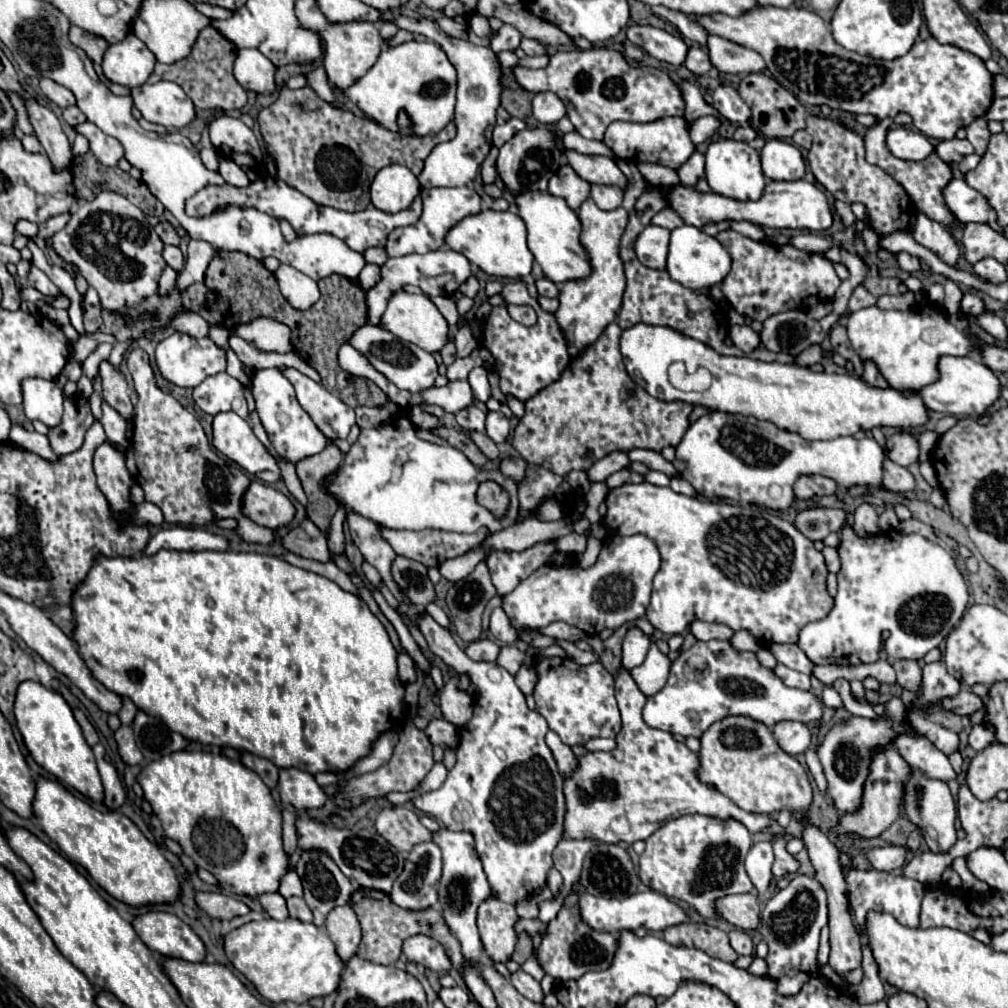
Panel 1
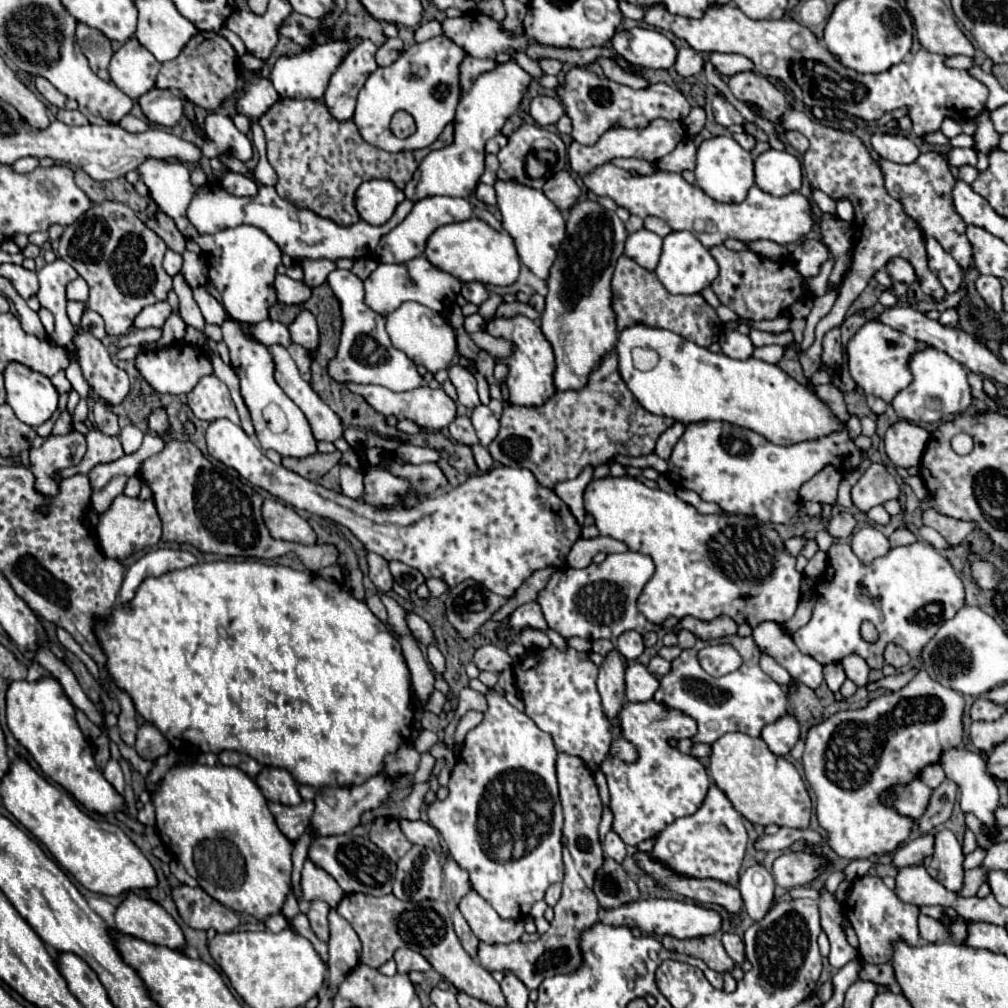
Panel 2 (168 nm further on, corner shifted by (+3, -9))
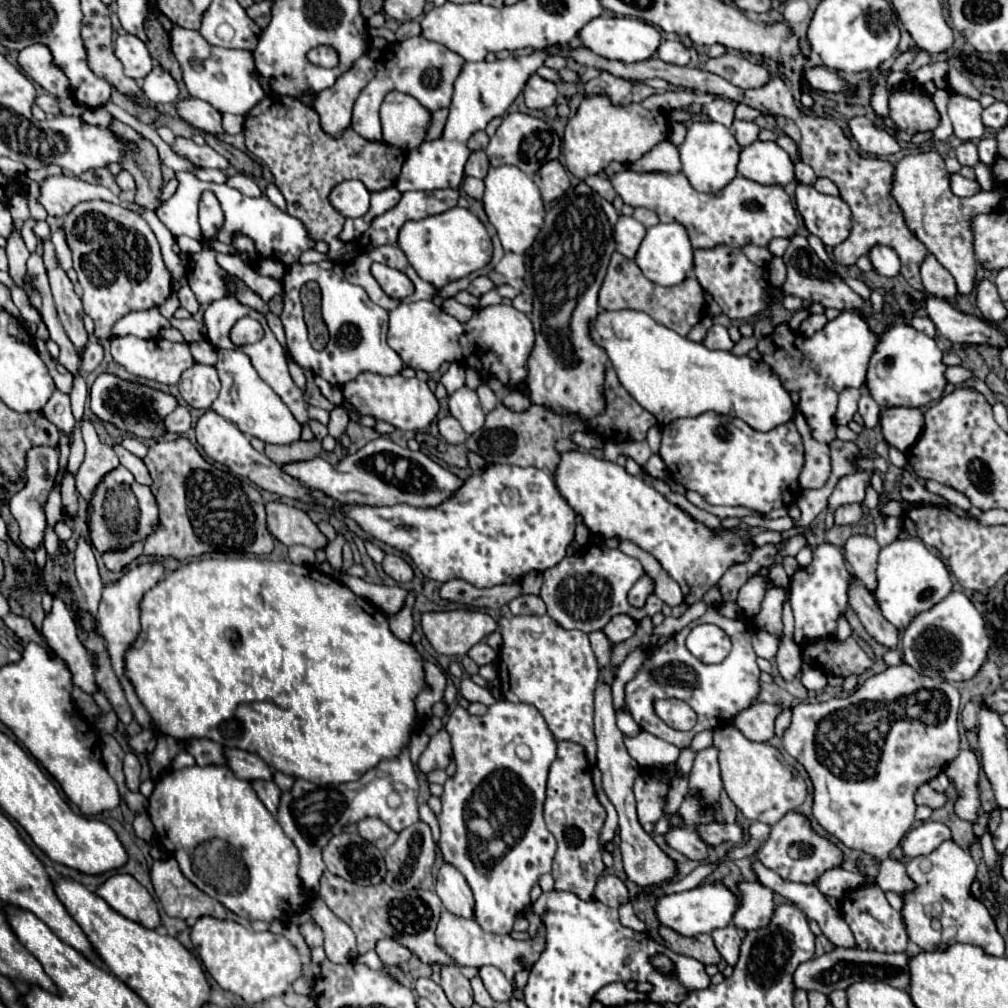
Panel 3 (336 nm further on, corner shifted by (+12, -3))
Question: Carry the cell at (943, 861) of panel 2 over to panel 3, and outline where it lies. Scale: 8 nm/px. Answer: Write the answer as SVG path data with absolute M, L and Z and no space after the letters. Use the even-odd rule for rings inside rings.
M945 841L933 853L915 857L907 863L907 875L911 877L911 881L915 881L915 891L901 895L901 915L909 941L919 945L919 949L923 951L947 949L955 943L969 943L979 945L987 955L1005 955L1003 937L997 933L995 921L989 915L987 907L977 897L971 899L971 883L975 881L975 871L975 861L955 841ZM947 929L953 931L951 937L945 937Z

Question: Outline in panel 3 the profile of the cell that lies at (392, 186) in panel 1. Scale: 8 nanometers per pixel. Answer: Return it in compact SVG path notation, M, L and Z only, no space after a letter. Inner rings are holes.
M343 181L331 191L331 205L343 217L363 217L369 209L369 195L361 181Z

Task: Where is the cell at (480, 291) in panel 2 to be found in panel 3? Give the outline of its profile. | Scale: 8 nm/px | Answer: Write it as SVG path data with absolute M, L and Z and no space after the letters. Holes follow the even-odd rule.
M477 277L477 279L467 287L467 291L469 291L471 295L475 295L475 297L481 297L483 293L487 293L487 291L491 291L491 289L495 289L495 283L493 283L489 277Z

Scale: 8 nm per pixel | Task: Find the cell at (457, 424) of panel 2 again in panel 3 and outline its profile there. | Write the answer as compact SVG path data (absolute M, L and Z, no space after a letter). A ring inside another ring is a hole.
M451 415L439 419L439 433L447 443L465 443L467 435L463 431L463 427L459 425L459 421Z

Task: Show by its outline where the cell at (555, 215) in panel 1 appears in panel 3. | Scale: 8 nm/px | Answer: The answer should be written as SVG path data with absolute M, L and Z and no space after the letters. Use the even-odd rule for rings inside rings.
M515 165L489 167L489 173L485 175L483 183L485 183L483 193L485 213L489 217L489 223L495 227L503 249L523 255L525 249L535 241L535 235L539 233L545 217L543 199L537 185L521 169L515 169Z

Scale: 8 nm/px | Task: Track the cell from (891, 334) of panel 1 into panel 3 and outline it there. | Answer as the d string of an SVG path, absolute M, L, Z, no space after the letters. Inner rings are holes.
M841 311L833 321L829 321L813 337L803 337L789 329L789 323L779 323L769 335L757 343L757 351L765 365L771 365L783 387L799 393L797 409L805 415L811 435L819 443L831 443L835 439L835 405L837 395L845 387L863 387L869 359L877 345L877 335L867 329L865 319L857 311Z

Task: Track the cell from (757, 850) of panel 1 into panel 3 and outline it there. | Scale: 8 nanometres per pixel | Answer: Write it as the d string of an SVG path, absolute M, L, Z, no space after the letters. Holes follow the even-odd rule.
M757 881L741 883L739 891L741 891L741 905L735 911L733 925L743 933L763 929L763 925L771 921L771 913L775 911L773 893Z

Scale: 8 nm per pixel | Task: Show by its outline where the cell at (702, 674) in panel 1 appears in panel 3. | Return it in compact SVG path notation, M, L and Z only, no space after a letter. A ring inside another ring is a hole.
M707 607L705 615L701 615L699 619L689 623L685 629L675 633L671 639L667 639L667 643L655 647L651 651L651 655L639 667L637 675L625 685L625 705L627 705L629 713L641 725L641 729L645 729L651 735L655 735L671 745L677 745L681 749L689 747L693 737L699 731L729 725L733 721L733 715L737 715L741 709L747 709L753 703L753 699L759 695L759 673L761 671L755 663L757 655L751 647L751 637L753 637L753 631L747 627L747 623L743 619L727 619L719 613L717 607ZM699 623L715 623L727 635L733 637L733 649L725 661L707 665L689 653L689 649L685 647L685 637L691 631L691 627L695 627ZM665 687L671 693L669 697L683 699L697 713L697 725L691 731L677 733L677 729L667 727L653 711L653 701L665 699Z

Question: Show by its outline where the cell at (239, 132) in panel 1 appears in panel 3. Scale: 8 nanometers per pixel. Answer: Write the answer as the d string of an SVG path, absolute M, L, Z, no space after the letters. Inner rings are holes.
M187 97L187 99L177 101L175 109L177 109L177 115L187 125L191 125L191 127L195 127L199 131L205 131L205 133L213 133L213 135L223 133L221 113L217 109L213 109L207 101Z

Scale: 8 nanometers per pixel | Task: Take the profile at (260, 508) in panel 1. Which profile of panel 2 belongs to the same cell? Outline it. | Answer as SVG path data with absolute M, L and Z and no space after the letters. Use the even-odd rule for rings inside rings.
M266 499L262 503L262 519L274 539L294 541L300 545L316 543L316 535L308 525L308 521L304 521L290 505L282 501Z

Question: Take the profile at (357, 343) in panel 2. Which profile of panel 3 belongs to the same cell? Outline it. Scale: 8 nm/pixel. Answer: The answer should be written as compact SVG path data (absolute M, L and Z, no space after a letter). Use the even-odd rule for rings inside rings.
M325 259L323 265L319 265L319 263L313 263L313 265L301 265L301 263L289 265L287 273L285 273L285 279L283 279L283 313L281 313L281 321L283 321L283 329L285 329L285 337L287 337L287 347L289 347L291 355L293 355L293 359L303 369L311 369L315 375L327 379L331 385L341 387L343 383L355 379L359 373L365 373L365 371L371 371L371 373L377 373L377 375L397 375L403 369L401 357L387 345L387 339L385 339L387 337L387 327L389 327L389 313L383 307L375 305L367 297L363 287L349 283L345 279L345 275L343 275L343 267L340 264L327 265L327 259ZM307 279L317 281L320 291L323 293L323 321L325 321L325 325L329 329L329 343L321 351L315 351L311 347L309 337L307 337L307 327L302 322L302 303L299 289Z

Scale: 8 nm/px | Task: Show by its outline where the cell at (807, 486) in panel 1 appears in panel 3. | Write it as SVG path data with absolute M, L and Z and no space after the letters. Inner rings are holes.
M801 413L795 415L795 425L803 437L805 445L805 467L801 471L799 483L803 489L819 489L827 483L829 473L831 473L831 461L829 461L829 445L817 443L811 437L811 431L805 423L805 417Z

